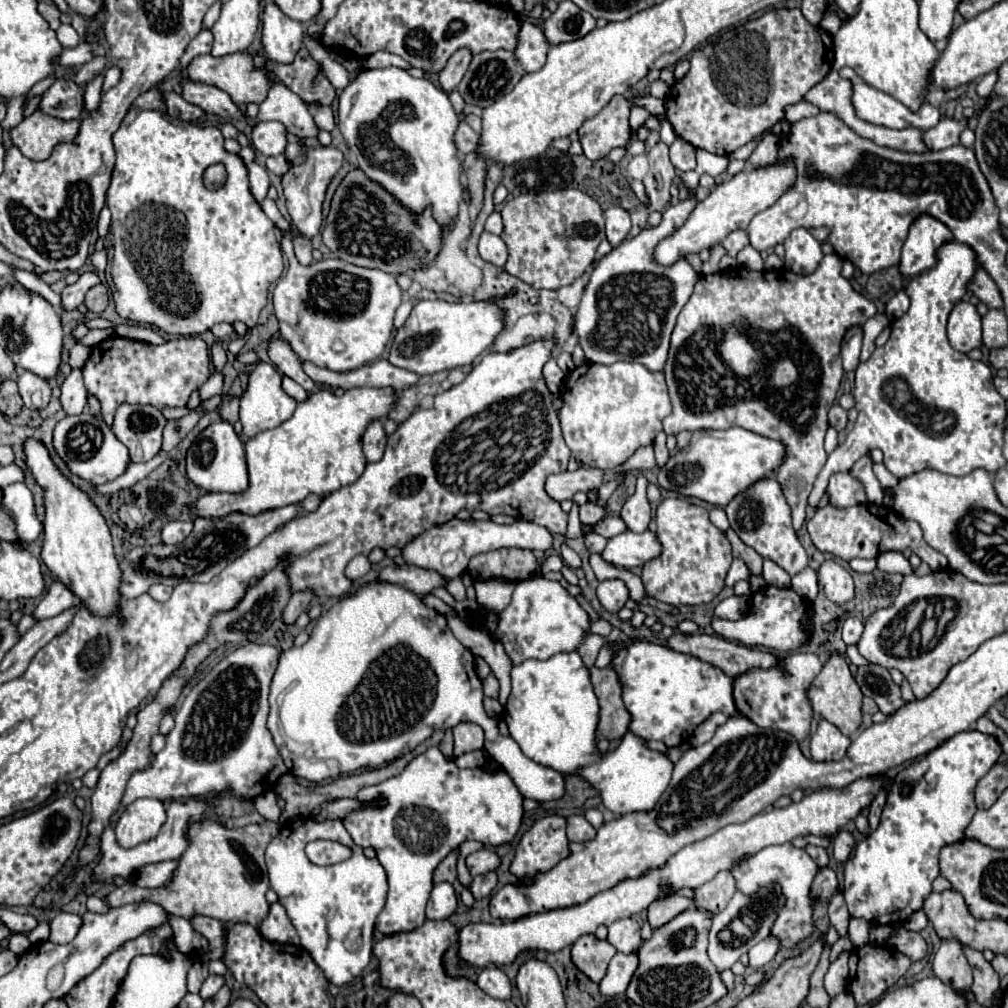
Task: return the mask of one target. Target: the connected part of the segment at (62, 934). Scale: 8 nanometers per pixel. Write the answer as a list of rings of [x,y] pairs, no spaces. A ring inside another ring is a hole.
[[[58,913],[52,921],[50,921],[50,937],[48,941],[52,943],[70,943],[78,929],[82,927],[82,919],[74,913]]]

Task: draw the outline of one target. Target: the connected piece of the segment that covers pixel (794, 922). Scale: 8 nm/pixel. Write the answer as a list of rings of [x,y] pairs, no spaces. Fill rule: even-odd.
[[[782,843],[782,845],[770,845],[766,849],[760,849],[758,853],[738,861],[730,869],[736,889],[742,891],[746,897],[754,897],[760,887],[766,883],[776,883],[782,891],[784,897],[784,907],[778,909],[778,917],[774,925],[770,927],[770,935],[774,935],[780,941],[780,949],[794,949],[798,943],[806,941],[816,925],[812,921],[812,899],[810,899],[810,885],[812,879],[818,873],[818,865],[812,861],[812,857],[804,851],[794,847],[792,843]]]

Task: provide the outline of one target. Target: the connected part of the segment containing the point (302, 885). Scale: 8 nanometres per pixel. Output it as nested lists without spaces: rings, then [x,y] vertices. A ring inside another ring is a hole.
[[[311,818],[294,819],[270,841],[266,853],[270,889],[276,891],[278,901],[296,927],[302,947],[312,955],[314,963],[324,971],[324,977],[332,985],[340,987],[350,983],[364,971],[372,957],[374,921],[384,909],[388,893],[384,867],[378,859],[368,859],[362,853],[362,847],[354,845],[338,819],[322,823]],[[316,839],[330,839],[348,845],[352,849],[352,857],[330,867],[316,867],[304,853],[306,843]]]

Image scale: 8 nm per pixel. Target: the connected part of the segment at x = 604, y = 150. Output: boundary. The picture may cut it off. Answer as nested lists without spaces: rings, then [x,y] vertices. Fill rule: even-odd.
[[[616,95],[612,97],[612,101],[592,119],[588,119],[580,129],[578,129],[578,135],[580,135],[580,143],[584,147],[584,155],[592,161],[596,159],[602,159],[610,153],[610,149],[616,149],[616,147],[624,147],[630,143],[630,125],[628,125],[628,117],[630,117],[630,107],[632,105],[642,105],[644,109],[650,111],[650,115],[664,115],[664,101],[662,99],[656,99],[656,97],[634,97],[634,99],[626,99],[624,95]]]

